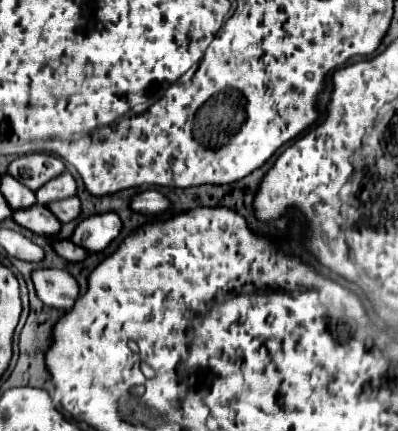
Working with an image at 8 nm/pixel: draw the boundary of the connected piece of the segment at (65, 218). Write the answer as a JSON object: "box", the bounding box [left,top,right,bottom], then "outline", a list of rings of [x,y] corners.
{"box":[48,197,80,223],"outline":[[[68,197],[68,199],[62,199],[58,203],[50,203],[48,209],[62,221],[62,223],[68,223],[68,221],[74,221],[78,215],[80,215],[80,199],[78,197]]]}

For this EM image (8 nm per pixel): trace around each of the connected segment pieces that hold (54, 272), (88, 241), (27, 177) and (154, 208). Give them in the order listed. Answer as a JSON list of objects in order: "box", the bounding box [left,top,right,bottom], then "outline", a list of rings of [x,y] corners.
[{"box":[32,269,78,311],"outline":[[[36,269],[32,273],[40,301],[52,309],[70,311],[78,299],[78,283],[68,271],[62,269]]]},{"box":[72,213,122,251],"outline":[[[116,213],[92,215],[76,227],[72,241],[88,251],[104,251],[120,235],[120,229],[122,223]]]},{"box":[8,153,66,191],"outline":[[[30,153],[14,159],[8,165],[8,173],[22,185],[30,187],[32,191],[38,191],[44,183],[66,173],[66,165],[62,159],[50,153]]]},{"box":[132,191,172,215],"outline":[[[144,191],[144,193],[136,195],[132,201],[132,211],[144,213],[144,215],[162,215],[170,207],[172,207],[170,201],[164,195],[160,195],[158,191]]]}]

